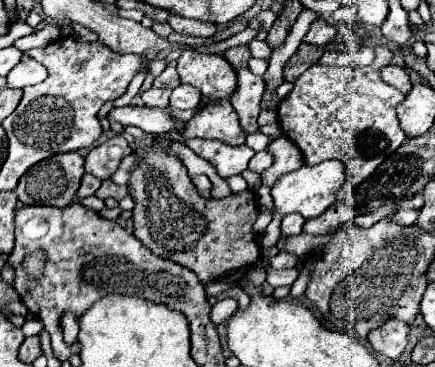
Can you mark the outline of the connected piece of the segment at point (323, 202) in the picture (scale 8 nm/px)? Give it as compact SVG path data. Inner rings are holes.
M322 161L318 165L302 165L300 169L282 175L274 185L272 185L272 197L274 197L275 210L272 214L272 221L267 226L265 234L261 238L261 249L269 249L276 245L281 231L275 230L276 222L281 222L284 215L288 213L300 213L304 219L314 219L320 217L328 207L336 203L338 191L346 183L346 169L340 161ZM279 220L279 221L278 221Z

